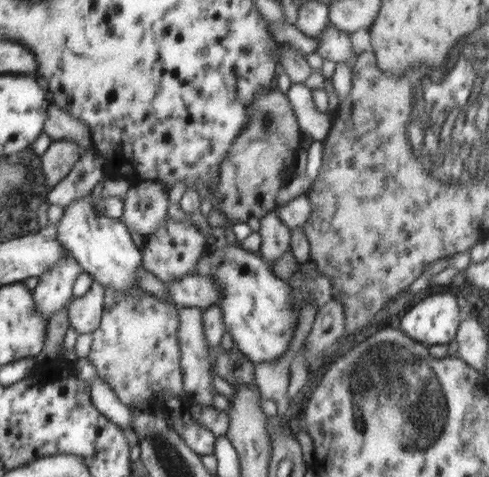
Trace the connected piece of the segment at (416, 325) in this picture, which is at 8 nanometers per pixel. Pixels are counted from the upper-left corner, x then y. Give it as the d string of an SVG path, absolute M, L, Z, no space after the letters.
M437 294L413 304L401 317L399 328L415 342L447 344L455 336L459 308L453 296Z

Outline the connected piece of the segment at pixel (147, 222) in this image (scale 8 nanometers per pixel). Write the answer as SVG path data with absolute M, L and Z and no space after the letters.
M143 180L127 190L127 196L123 198L123 210L119 220L129 229L133 229L142 236L151 235L157 231L161 219L167 217L167 192L161 188L161 184L155 184L151 180Z

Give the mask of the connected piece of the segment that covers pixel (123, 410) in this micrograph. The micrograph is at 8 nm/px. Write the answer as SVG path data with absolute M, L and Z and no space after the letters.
M95 376L90 385L92 386L92 400L100 413L111 422L115 422L121 430L125 430L126 433L129 432L131 439L133 439L133 421L131 421L131 413L129 413L127 406L115 397L111 386L105 384L99 376Z

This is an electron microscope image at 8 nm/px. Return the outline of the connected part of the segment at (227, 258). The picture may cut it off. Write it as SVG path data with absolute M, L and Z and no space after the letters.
M227 244L225 248L211 248L200 254L195 262L194 274L215 276L221 290L217 306L223 314L223 326L231 335L233 346L244 354L253 364L279 359L287 351L289 342L289 287L286 281L273 275L269 264L259 254L245 251L241 246Z

